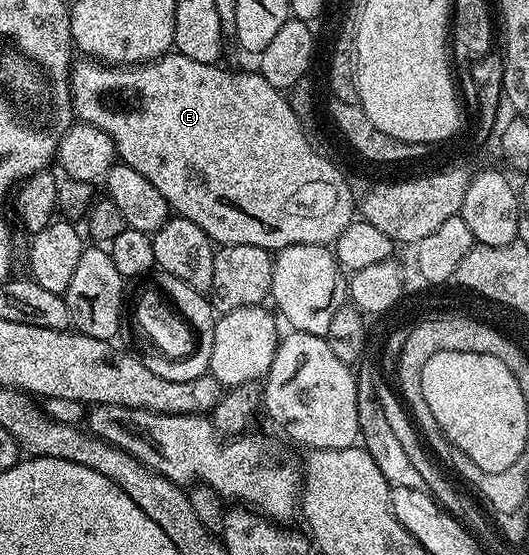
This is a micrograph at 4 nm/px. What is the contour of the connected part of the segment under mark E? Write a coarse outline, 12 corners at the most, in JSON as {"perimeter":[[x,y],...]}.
{"perimeter":[[176,51],[70,102],[215,246],[333,246],[351,182],[283,90]]}

